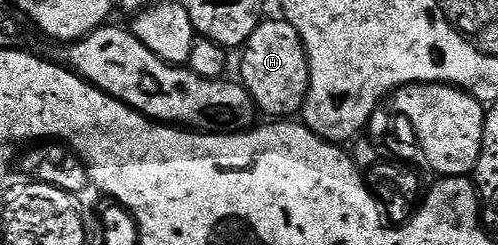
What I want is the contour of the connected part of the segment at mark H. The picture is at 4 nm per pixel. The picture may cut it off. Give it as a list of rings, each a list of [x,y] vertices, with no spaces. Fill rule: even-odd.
[[[286,20],[267,21],[260,21],[253,36],[249,36],[246,46],[242,47],[243,63],[239,66],[238,77],[241,85],[251,93],[260,115],[268,114],[266,117],[271,120],[287,120],[303,109],[307,90],[311,87],[311,69],[297,28]]]

